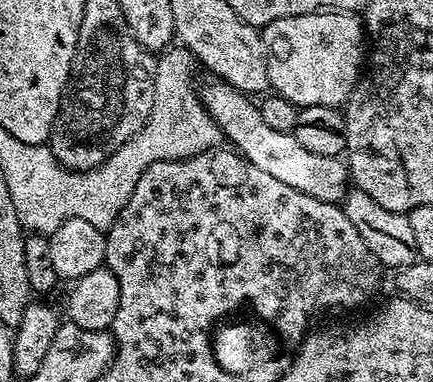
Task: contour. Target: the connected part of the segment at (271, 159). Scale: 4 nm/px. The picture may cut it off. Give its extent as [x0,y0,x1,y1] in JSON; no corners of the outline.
[202,82,350,204]

